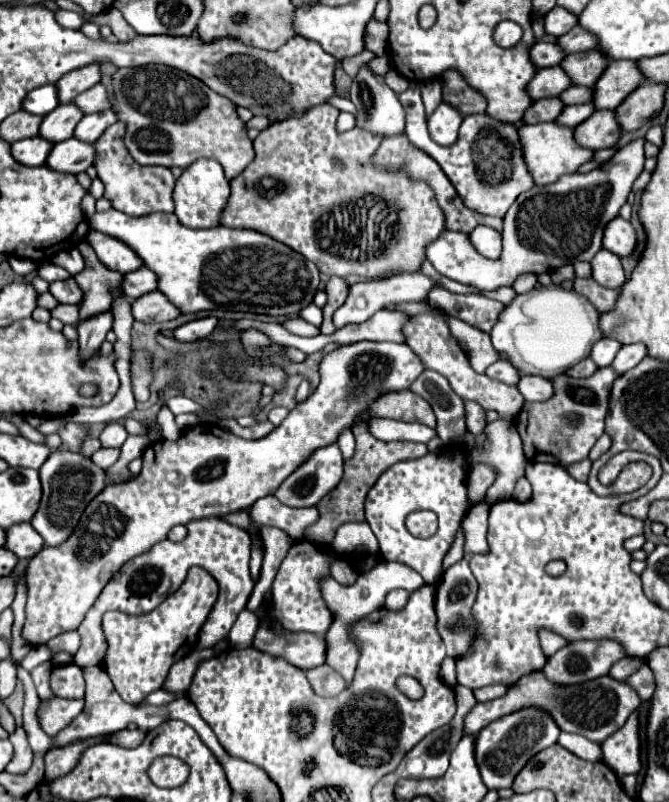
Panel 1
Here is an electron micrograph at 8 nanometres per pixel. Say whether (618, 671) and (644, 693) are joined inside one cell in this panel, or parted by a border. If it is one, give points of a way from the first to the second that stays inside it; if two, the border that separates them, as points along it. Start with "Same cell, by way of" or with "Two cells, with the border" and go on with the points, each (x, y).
Two cells, with the border (625, 682), (644, 661)

